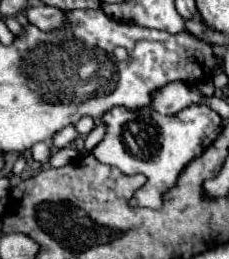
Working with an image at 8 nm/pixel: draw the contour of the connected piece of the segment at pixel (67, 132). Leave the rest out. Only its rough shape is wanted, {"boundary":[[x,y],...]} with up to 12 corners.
{"boundary":[[73,124],[57,132],[51,142],[57,148],[71,146],[79,132]]}

